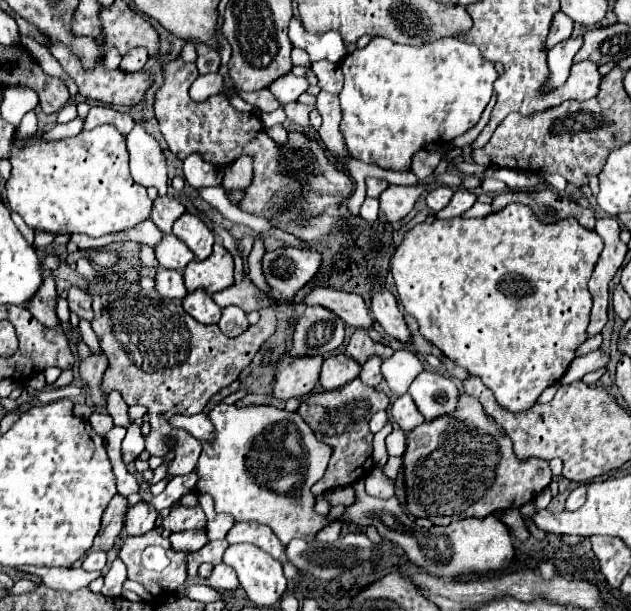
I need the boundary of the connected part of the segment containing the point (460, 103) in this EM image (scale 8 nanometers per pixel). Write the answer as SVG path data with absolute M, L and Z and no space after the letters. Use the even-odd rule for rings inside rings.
M374 36L366 48L346 54L340 68L344 72L344 88L338 96L342 106L340 132L350 156L394 172L408 172L412 156L426 144L450 142L476 126L492 98L492 84L498 78L492 62L484 60L474 44L466 44L458 38L440 38L424 46L406 46Z

